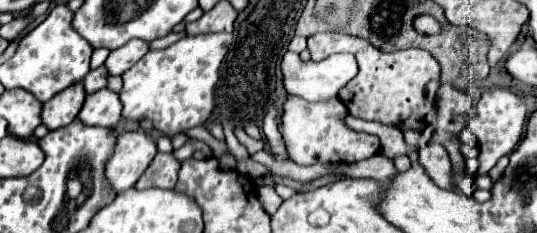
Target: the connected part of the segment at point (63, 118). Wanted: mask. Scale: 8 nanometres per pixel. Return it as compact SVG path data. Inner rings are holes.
M77 82L73 86L67 86L65 90L61 90L61 94L55 94L49 102L43 104L43 112L41 112L43 124L49 130L67 126L71 120L77 118L85 96L87 94L85 94L81 82Z

